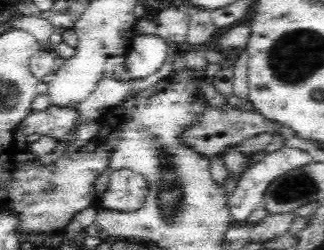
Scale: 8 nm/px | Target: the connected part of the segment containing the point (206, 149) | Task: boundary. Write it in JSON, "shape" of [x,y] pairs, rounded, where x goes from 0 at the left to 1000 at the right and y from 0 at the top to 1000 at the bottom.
{"shape":[[[639,432],[633,456],[614,472],[614,496],[602,512],[590,512],[583,528],[571,528],[565,560],[577,584],[590,584],[596,600],[633,616],[639,632],[657,632],[657,624],[682,624],[688,600],[701,584],[731,584],[738,568],[762,560],[762,552],[781,552],[793,536],[812,536],[812,528],[836,528],[836,536],[861,536],[861,520],[873,520],[880,504],[873,496],[855,496],[855,488],[836,488],[824,472],[812,472],[806,456],[793,448],[750,448],[750,440],[707,440],[707,432]]]}

